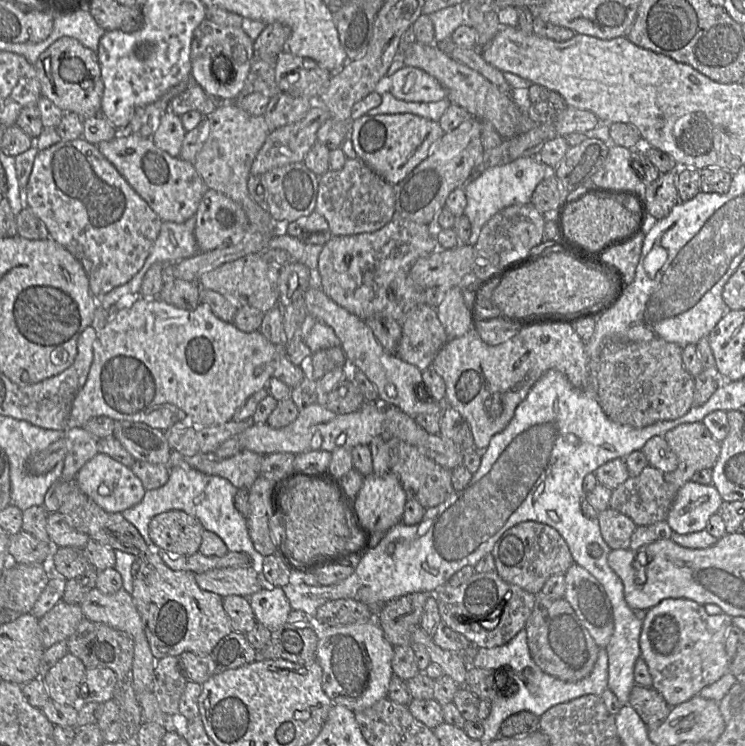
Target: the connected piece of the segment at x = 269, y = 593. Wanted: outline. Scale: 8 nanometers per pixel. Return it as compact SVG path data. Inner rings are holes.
M264 585L258 592L248 597L257 623L270 631L287 623L291 612L290 603L281 587Z

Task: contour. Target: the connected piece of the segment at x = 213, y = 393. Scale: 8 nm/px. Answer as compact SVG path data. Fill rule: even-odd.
M140 297L131 307L118 311L101 328L93 344L93 362L86 383L76 395L71 412L70 426L83 427L94 417L106 416L114 421L130 421L144 423L152 428L165 431L171 427L214 427L233 419L235 413L244 405L247 399L263 388L273 377L278 361L286 355L286 345L270 343L258 330L243 332L233 323L219 319L206 304L200 304L193 310L185 310L170 305L160 298Z

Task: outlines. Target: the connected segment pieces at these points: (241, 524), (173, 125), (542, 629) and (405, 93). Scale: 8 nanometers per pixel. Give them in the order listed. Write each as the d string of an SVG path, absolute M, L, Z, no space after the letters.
M187 465L169 466L170 477L167 483L154 490L146 490L140 503L122 512L124 518L139 531L146 544L152 549L156 546L149 536L149 523L160 513L182 510L197 518L205 530L218 535L230 552L245 552L258 564L261 557L250 538L247 519L235 508L234 497L238 491L229 480L217 475L207 475Z
M166 111L160 118L159 125L152 135L154 144L173 157L179 157L186 130L181 116Z
M536 594L533 611L524 629L531 657L543 672L564 681L578 681L593 670L600 648L564 597L551 599Z
M404 66L391 76L391 94L407 102L435 102L446 98L445 88L422 69Z

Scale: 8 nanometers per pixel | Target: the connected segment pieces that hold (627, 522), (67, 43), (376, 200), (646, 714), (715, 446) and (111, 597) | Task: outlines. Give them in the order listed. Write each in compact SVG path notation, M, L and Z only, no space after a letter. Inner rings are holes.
M608 507L599 512L598 523L604 541L612 550L629 547L637 525L628 516Z
M64 36L51 44L34 65L42 96L47 97L63 112L89 118L101 114L104 83L96 52L85 47L78 40Z
M347 158L341 170L330 169L318 180L315 211L327 220L329 232L333 236L377 231L388 224L396 213L393 185L360 158Z
M636 683L630 691L627 704L637 712L648 729L660 726L671 709L662 695L653 687Z
M702 422L680 424L666 432L663 437L678 458L677 468L673 472L665 473L665 481L677 488L690 481L697 471L712 469L720 454L720 442L712 437Z
M93 588L83 598L80 607L83 615L91 621L109 625L132 639L146 638L132 594L125 589L115 593L103 593Z

